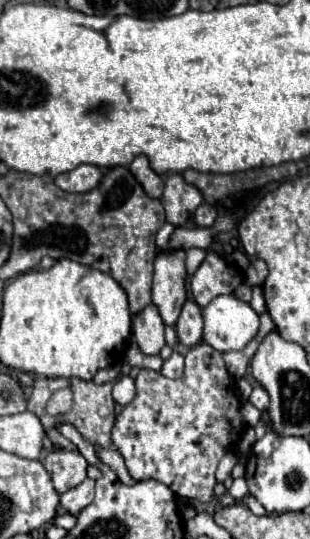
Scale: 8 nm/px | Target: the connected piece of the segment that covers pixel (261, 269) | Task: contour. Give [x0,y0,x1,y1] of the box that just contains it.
[245,259,267,285]

